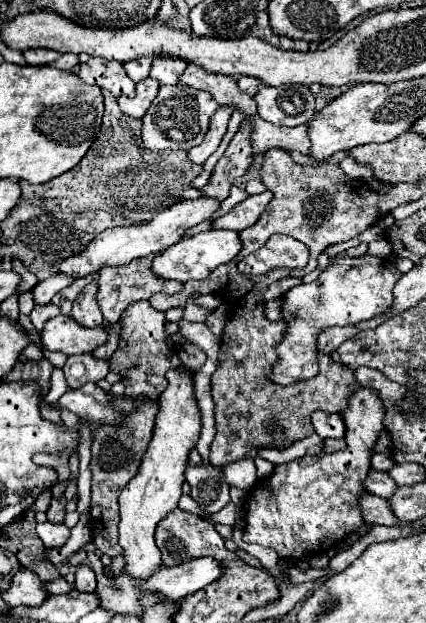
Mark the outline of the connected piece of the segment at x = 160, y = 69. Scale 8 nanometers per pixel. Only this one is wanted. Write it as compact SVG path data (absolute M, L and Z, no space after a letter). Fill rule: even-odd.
M157 55L151 67L153 79L157 79L161 85L175 85L179 73L183 73L187 63L181 63L181 59L169 59L169 55Z

